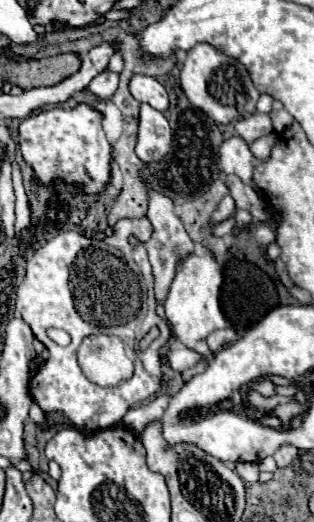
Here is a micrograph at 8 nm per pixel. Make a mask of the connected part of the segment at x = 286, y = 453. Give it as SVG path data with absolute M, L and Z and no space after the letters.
M284 445L284 447L280 447L280 449L274 453L274 459L276 459L278 467L288 467L296 455L298 455L298 449L296 449L296 447Z

